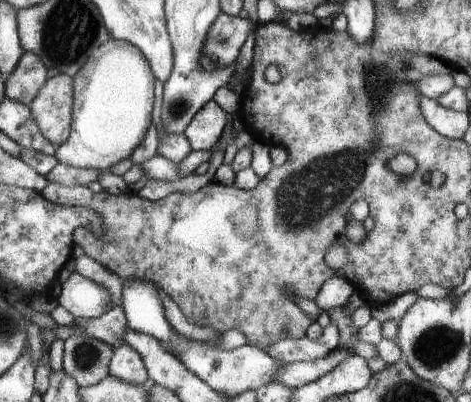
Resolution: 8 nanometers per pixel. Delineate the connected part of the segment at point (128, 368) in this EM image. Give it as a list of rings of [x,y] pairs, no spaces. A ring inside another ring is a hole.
[[[128,344],[115,348],[110,375],[135,386],[150,382],[142,356]]]

